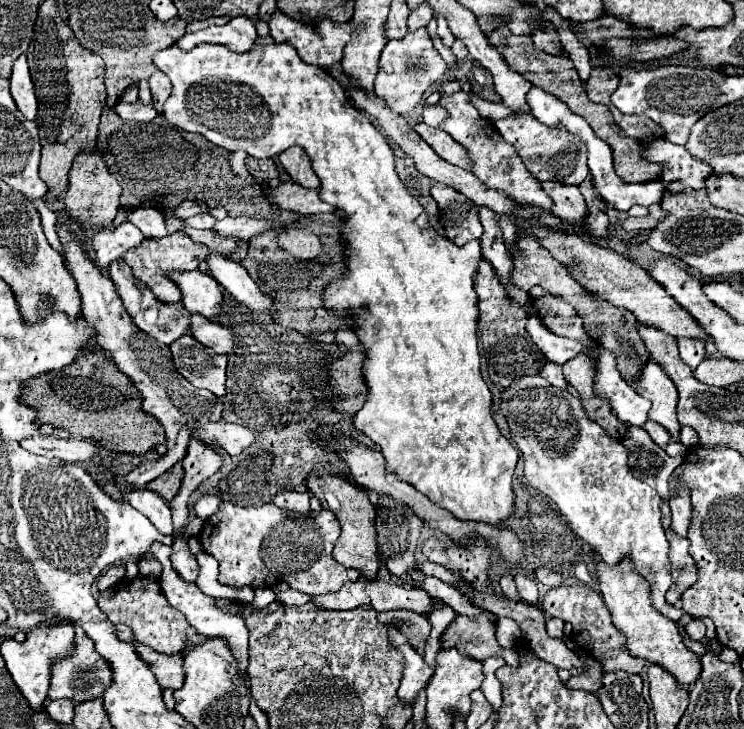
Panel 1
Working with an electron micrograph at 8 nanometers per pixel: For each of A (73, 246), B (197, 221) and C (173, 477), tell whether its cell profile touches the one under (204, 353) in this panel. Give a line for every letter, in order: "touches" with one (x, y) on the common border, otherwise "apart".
A: touches (187, 379)
B: apart
C: apart

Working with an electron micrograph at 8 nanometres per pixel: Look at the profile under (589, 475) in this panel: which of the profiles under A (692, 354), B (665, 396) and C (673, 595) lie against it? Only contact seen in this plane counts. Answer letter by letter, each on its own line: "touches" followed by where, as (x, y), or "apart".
A: apart
B: apart
C: touches (669, 572)

